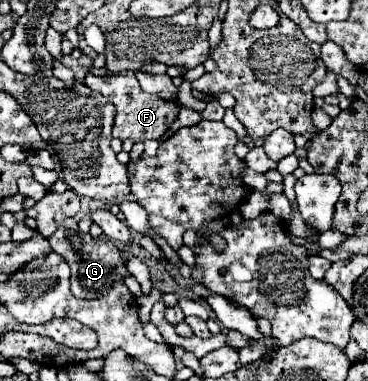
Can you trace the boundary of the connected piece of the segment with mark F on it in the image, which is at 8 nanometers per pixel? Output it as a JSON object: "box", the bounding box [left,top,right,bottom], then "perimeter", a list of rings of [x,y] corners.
{"box":[83,74,179,142],"perimeter":[[[87,74],[83,82],[91,90],[103,94],[103,96],[115,104],[117,114],[115,114],[115,124],[113,124],[113,138],[119,138],[119,140],[133,140],[133,142],[143,142],[147,138],[155,138],[157,140],[157,138],[163,136],[163,132],[171,126],[171,122],[179,114],[177,104],[143,92],[135,76],[117,74],[101,78],[101,76]]]}

